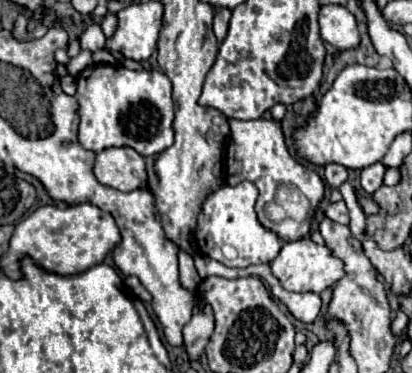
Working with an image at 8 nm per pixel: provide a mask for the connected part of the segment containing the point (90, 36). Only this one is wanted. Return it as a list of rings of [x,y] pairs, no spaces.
[[[90,24],[86,28],[86,32],[80,36],[82,50],[96,52],[96,50],[102,50],[104,44],[106,44],[106,36],[104,36],[104,32],[102,32],[102,28],[98,24]]]

